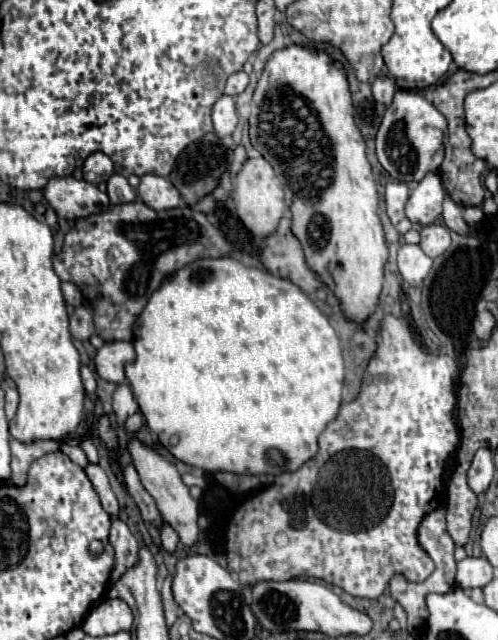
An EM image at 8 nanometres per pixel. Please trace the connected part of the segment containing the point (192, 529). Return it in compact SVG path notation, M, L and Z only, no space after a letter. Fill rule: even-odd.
M132 440L130 442L130 454L132 454L132 462L134 462L134 468L138 470L140 474L140 480L144 484L144 488L150 492L150 496L156 500L156 506L164 518L164 522L168 526L172 526L178 536L180 536L180 542L184 546L194 546L196 540L198 540L198 504L196 500L190 496L188 492L188 486L182 482L178 470L160 454L156 454L152 448L146 448L142 446L138 440Z

